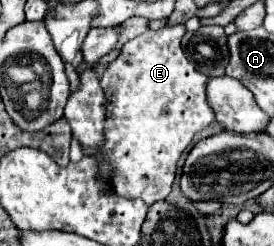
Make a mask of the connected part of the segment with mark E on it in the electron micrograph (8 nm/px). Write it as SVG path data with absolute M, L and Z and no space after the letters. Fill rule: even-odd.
M185 26L147 30L127 42L113 60L101 88L107 98L105 142L97 154L113 166L113 190L123 198L141 198L147 206L165 200L171 192L177 162L193 136L213 120L213 108L207 102L207 76L197 72L181 50Z

